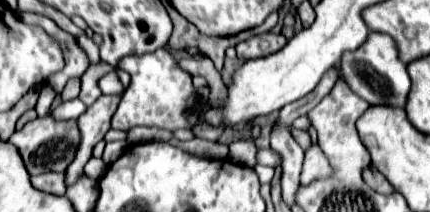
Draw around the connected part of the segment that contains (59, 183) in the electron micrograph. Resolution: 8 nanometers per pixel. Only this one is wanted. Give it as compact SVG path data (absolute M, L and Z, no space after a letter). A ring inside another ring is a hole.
M43 173L37 177L31 177L31 183L35 189L53 193L53 195L65 195L65 173Z

